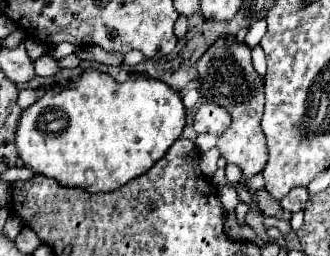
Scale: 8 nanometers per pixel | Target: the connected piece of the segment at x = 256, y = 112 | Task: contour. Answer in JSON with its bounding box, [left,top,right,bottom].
[197,38,267,186]

